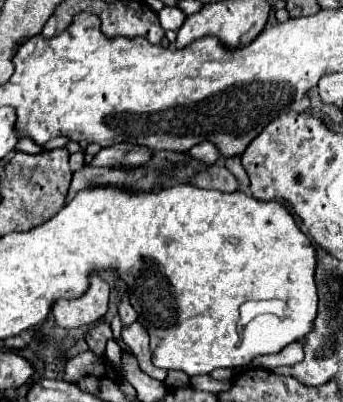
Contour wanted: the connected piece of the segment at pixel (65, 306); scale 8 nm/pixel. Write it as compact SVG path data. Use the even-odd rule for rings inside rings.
M91 274L87 294L75 300L59 300L51 306L51 314L61 328L81 328L91 326L101 320L107 312L109 302L109 284L97 274Z

